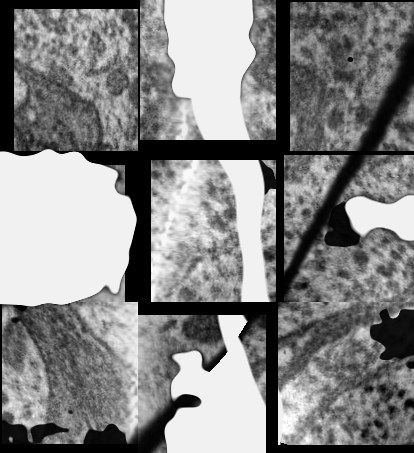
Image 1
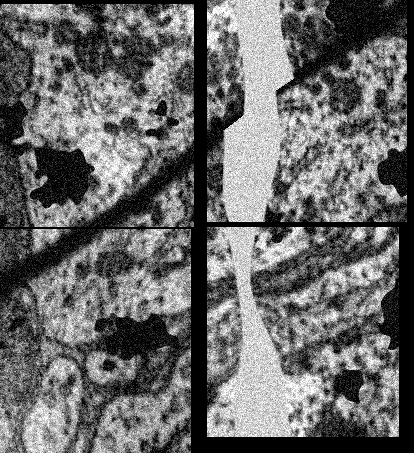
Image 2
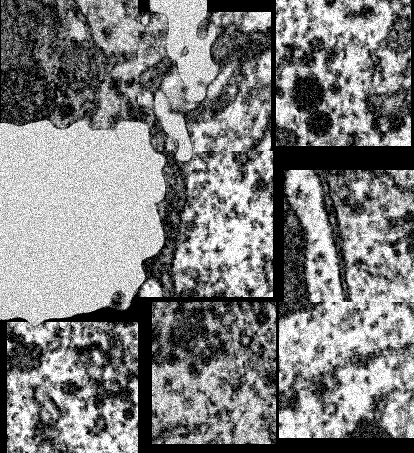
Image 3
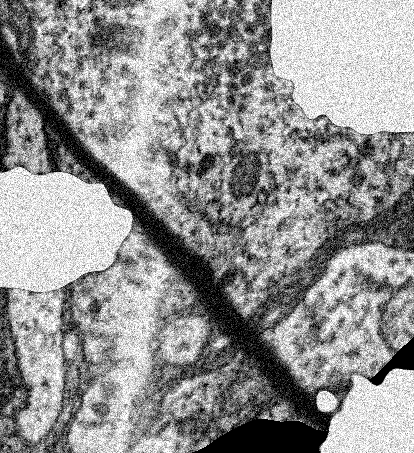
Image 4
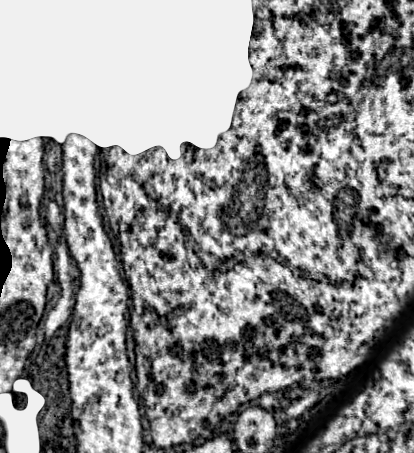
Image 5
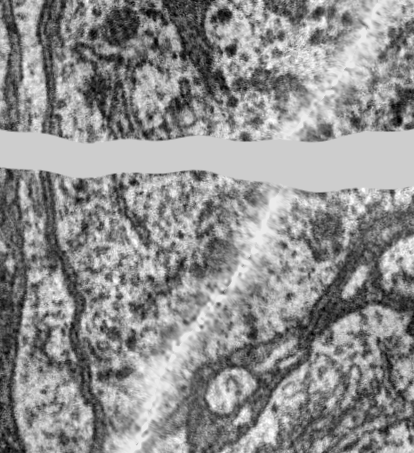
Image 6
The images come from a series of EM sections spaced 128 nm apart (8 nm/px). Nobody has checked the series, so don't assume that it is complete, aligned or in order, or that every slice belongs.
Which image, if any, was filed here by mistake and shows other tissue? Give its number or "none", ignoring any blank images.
none

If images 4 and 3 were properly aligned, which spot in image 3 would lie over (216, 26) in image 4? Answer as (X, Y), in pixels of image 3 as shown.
(97, 350)

